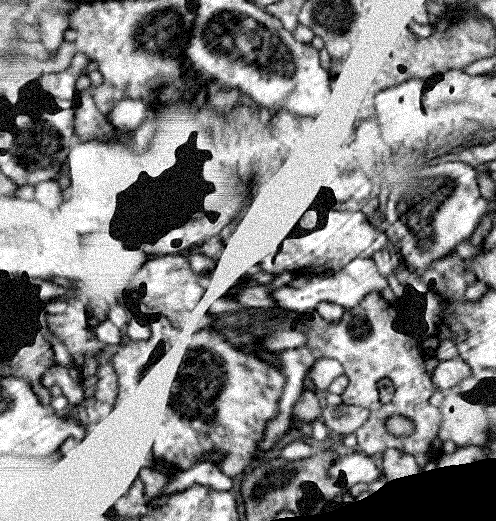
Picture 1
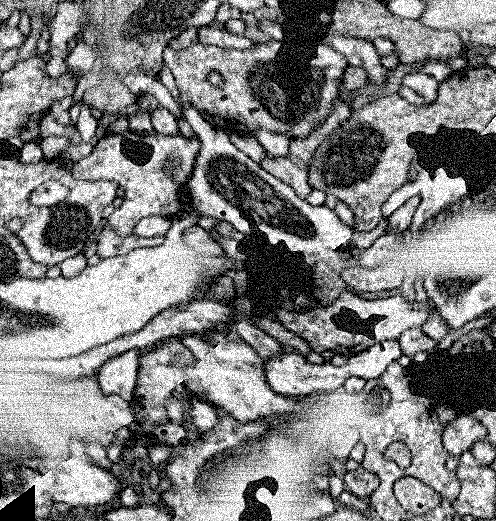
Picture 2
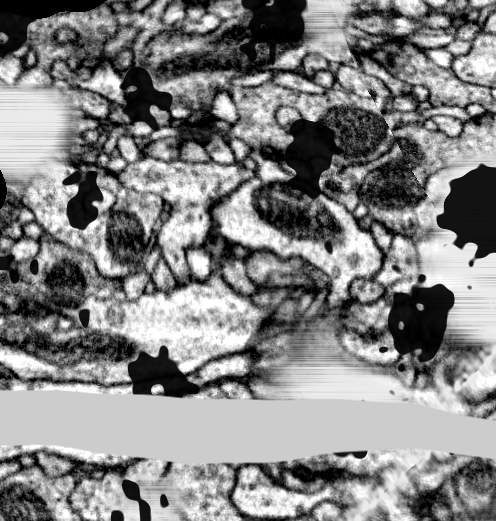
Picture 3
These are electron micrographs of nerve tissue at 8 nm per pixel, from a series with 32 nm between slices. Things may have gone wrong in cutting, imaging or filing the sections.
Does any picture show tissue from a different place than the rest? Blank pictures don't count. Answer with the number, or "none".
none

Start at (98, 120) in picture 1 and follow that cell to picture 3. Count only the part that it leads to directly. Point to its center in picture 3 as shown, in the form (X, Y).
(162, 278)

